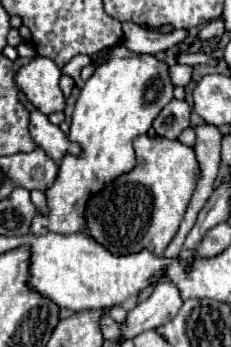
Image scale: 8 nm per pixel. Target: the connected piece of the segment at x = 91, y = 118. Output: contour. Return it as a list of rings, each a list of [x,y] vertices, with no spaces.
[[[123,44],[113,48],[111,60],[97,66],[95,74],[85,82],[85,86],[79,94],[79,100],[75,104],[69,140],[81,146],[81,154],[79,156],[73,156],[73,154],[63,156],[55,182],[45,190],[49,214],[41,214],[41,212],[35,214],[35,218],[31,222],[31,234],[41,236],[45,232],[59,232],[59,234],[83,232],[83,210],[87,210],[87,202],[89,202],[91,194],[99,194],[99,190],[103,190],[103,186],[109,186],[111,182],[115,182],[115,178],[119,178],[135,168],[133,140],[139,134],[147,134],[155,116],[171,100],[173,100],[173,84],[169,80],[165,62],[159,62],[151,54],[129,52]]]

